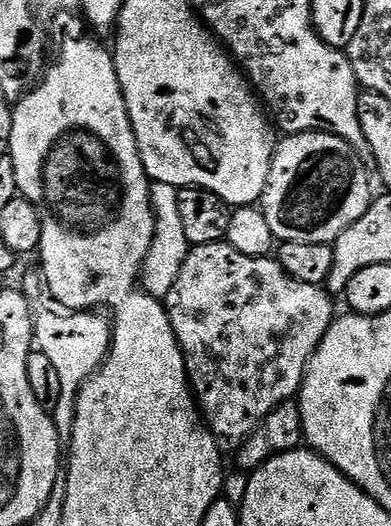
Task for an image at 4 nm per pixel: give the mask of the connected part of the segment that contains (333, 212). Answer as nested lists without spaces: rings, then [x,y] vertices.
[[[314,131],[312,133],[290,133],[282,136],[276,142],[273,150],[273,162],[271,163],[271,171],[267,175],[265,194],[262,195],[259,202],[259,208],[263,211],[263,215],[267,215],[267,224],[271,226],[274,238],[278,242],[294,241],[295,243],[323,243],[324,245],[333,245],[338,235],[343,231],[347,231],[347,227],[351,227],[351,223],[363,219],[363,215],[375,200],[375,192],[373,193],[372,187],[369,186],[369,173],[371,177],[371,169],[370,166],[369,169],[365,166],[364,160],[366,161],[366,158],[358,150],[354,149],[351,143],[347,143],[342,137],[336,137],[334,133]]]

